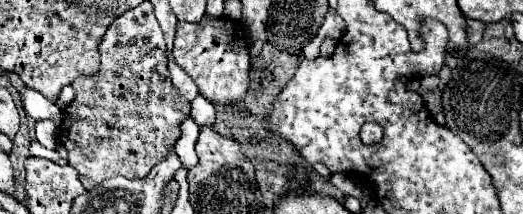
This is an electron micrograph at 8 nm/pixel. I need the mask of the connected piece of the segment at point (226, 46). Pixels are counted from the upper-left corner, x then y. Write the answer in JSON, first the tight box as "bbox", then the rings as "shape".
{"bbox":[172,16,250,104],"shape":[[[206,16],[196,22],[178,22],[178,32],[174,38],[172,50],[174,62],[186,70],[186,74],[198,86],[198,92],[208,98],[212,104],[232,104],[240,102],[248,90],[248,74],[250,74],[250,54],[248,46],[242,38],[242,26],[238,22],[230,22],[226,18],[208,20]]]}

